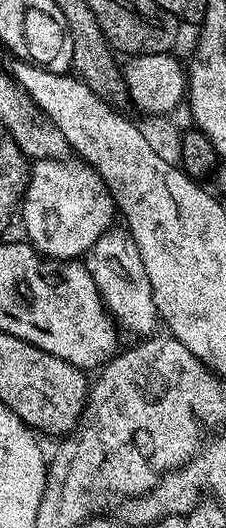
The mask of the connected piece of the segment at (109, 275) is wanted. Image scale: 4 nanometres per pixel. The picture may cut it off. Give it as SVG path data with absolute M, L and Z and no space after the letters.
M110 229L104 232L86 256L85 264L100 291L106 312L135 337L150 336L158 326L159 316L154 303L153 286L143 267L138 246L126 230Z

